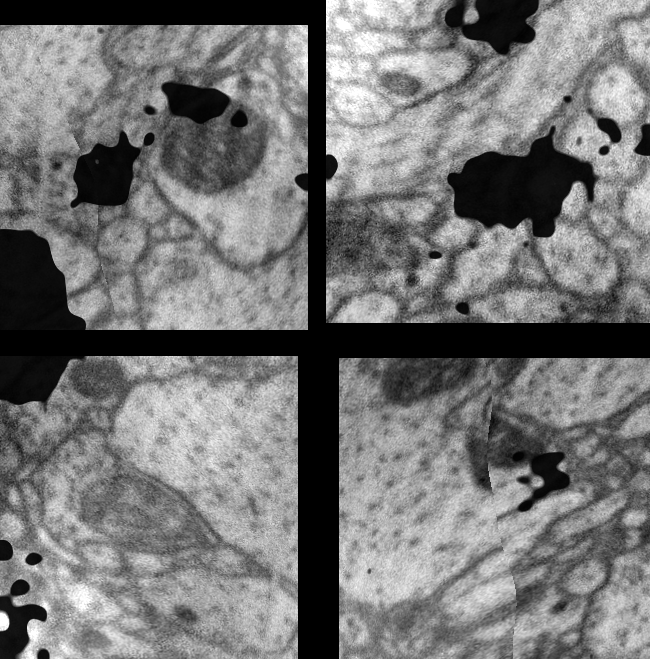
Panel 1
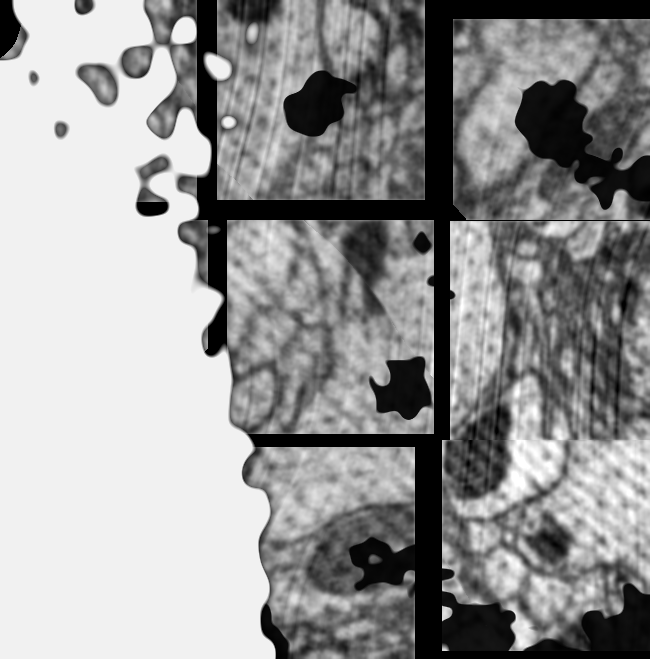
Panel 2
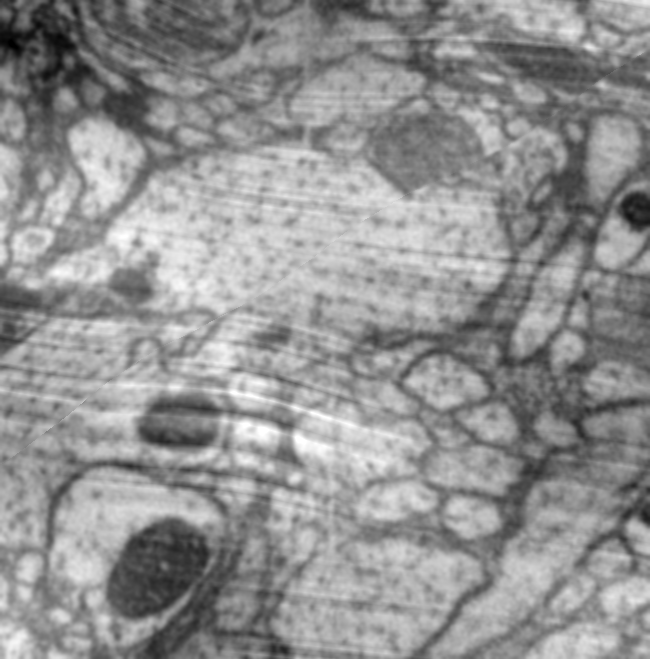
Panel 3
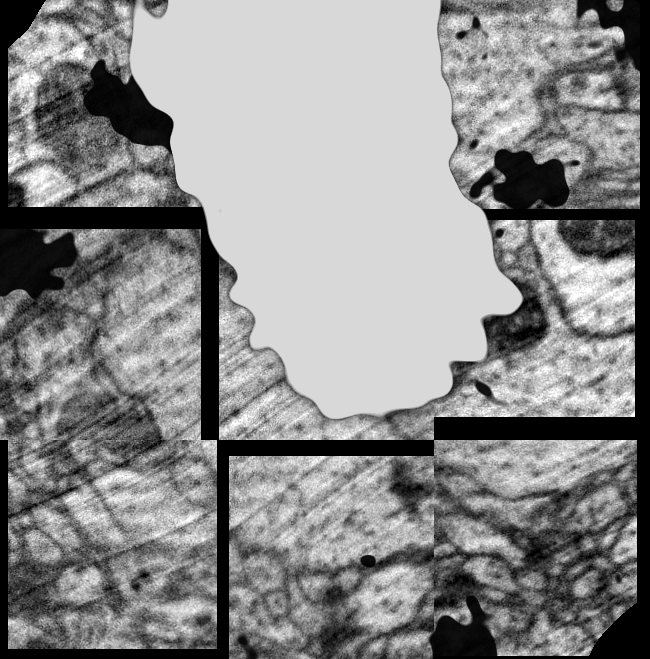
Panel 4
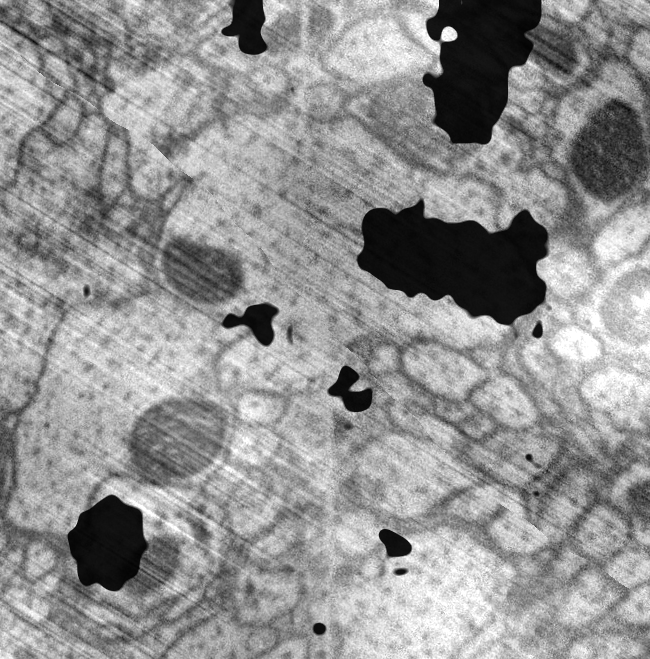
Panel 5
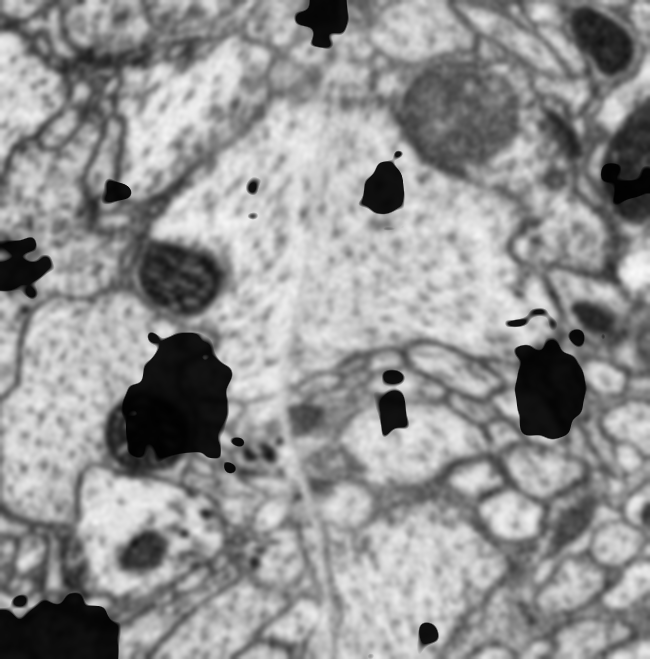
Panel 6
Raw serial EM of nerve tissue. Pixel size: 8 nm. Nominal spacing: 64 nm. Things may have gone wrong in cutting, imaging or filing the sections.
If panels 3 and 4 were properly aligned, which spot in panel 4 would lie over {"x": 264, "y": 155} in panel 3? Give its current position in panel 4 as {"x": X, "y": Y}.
{"x": 270, "y": 538}

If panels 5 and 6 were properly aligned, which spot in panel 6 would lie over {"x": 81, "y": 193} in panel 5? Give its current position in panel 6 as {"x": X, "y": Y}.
{"x": 58, "y": 199}

